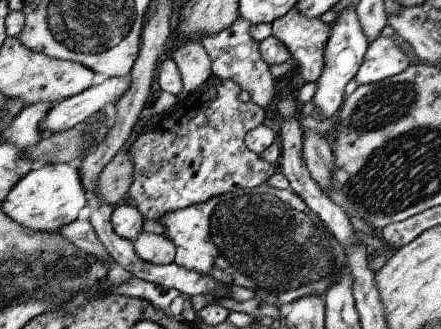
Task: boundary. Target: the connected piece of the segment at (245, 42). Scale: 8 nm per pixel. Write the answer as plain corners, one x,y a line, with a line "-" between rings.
237,17
228,29
206,36
199,42
210,60
210,72
220,79
234,80
240,90
249,93
250,101
262,109
274,100
274,78
269,65
260,57
258,42
249,34
250,22

